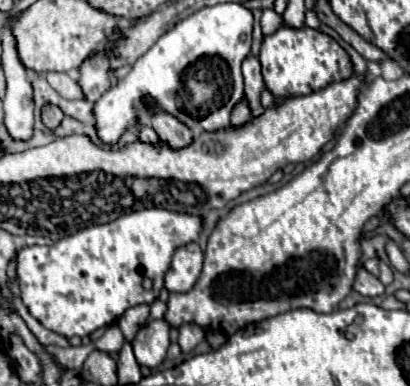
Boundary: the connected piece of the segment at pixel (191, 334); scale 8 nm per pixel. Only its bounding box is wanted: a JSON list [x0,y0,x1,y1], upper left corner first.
[180,323,204,353]

